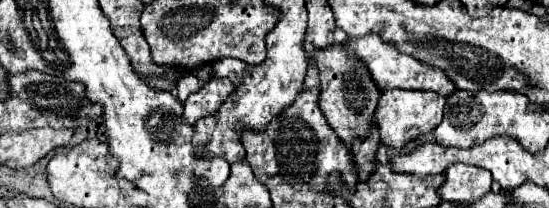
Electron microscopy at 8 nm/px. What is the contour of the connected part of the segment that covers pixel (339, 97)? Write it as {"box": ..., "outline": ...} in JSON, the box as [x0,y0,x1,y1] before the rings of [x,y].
{"box":[311,42,381,174],"outline":[[[337,42],[321,52],[311,54],[317,62],[319,76],[321,76],[321,96],[319,96],[319,108],[329,122],[329,126],[337,132],[337,136],[351,148],[353,158],[357,162],[357,168],[365,174],[371,174],[377,160],[377,148],[381,146],[379,134],[375,132],[375,110],[379,104],[381,92],[373,84],[367,68],[361,60],[347,54]]]}

